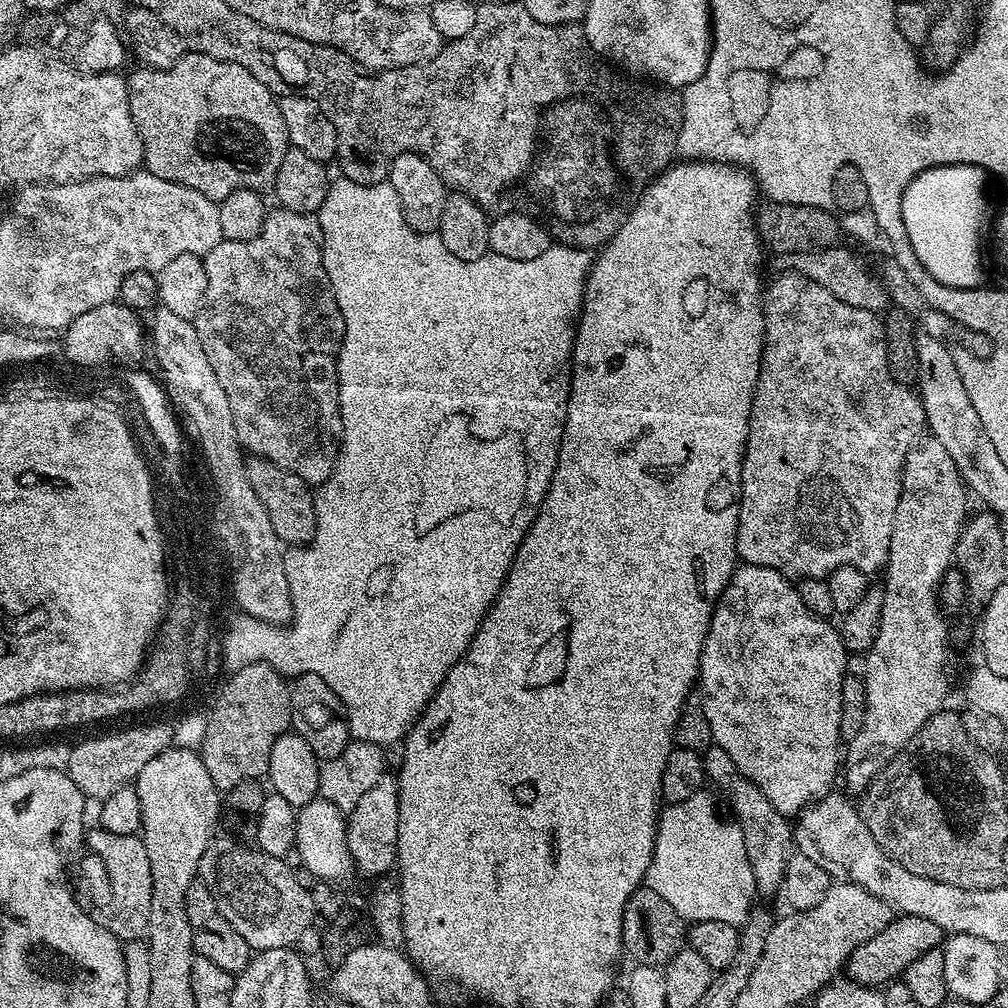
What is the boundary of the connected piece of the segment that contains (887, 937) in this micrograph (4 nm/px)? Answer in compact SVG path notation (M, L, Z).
M897 915L886 926L886 930L882 930L874 938L870 938L870 942L866 942L852 951L846 965L847 979L860 985L887 985L889 982L903 977L906 966L910 966L910 962L922 958L922 954L926 954L930 950L940 948L945 936L942 929L934 922L930 922L930 918Z

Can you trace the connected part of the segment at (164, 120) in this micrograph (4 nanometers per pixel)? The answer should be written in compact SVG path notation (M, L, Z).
M185 51L184 56L174 66L169 68L146 68L137 67L137 72L133 76L127 77L128 81L128 101L130 102L130 114L138 134L142 138L144 147L143 167L147 171L153 172L158 178L166 178L166 182L174 182L186 186L190 190L198 190L198 194L206 194L206 198L214 201L225 200L234 190L254 190L263 193L264 188L271 189L276 183L278 166L282 166L282 158L286 158L289 150L288 135L286 134L286 122L282 122L282 110L280 101L274 95L271 88L266 87L250 70L238 66L234 62L226 62L218 58L210 58L201 52Z

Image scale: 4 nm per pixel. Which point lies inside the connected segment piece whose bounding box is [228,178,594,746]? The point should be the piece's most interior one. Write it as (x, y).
(453, 378)

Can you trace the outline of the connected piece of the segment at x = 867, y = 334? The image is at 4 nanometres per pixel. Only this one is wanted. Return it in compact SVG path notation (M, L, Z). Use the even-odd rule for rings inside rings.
M780 274L772 285L762 292L764 302L764 353L760 359L760 373L748 419L748 444L744 447L742 478L740 479L740 513L736 535L736 555L744 564L766 566L778 570L778 574L793 582L824 580L838 566L852 566L869 574L879 573L888 562L890 534L894 526L894 514L900 497L904 463L908 451L916 447L925 435L923 402L909 385L894 382L886 362L888 344L884 340L881 317L858 306L846 306L838 302L830 290L822 290L818 282L805 276Z

